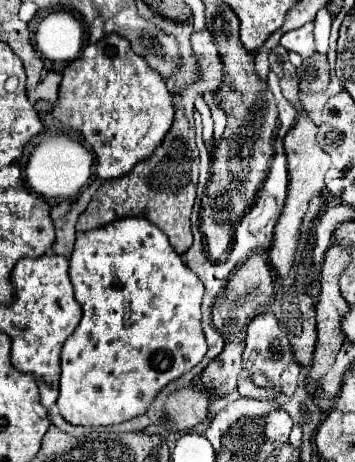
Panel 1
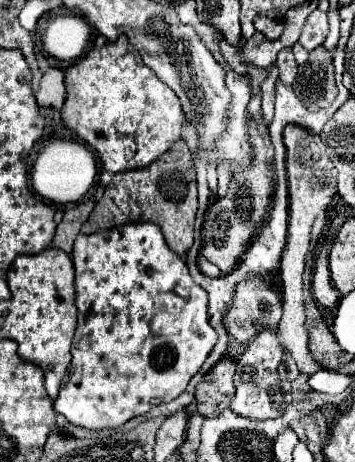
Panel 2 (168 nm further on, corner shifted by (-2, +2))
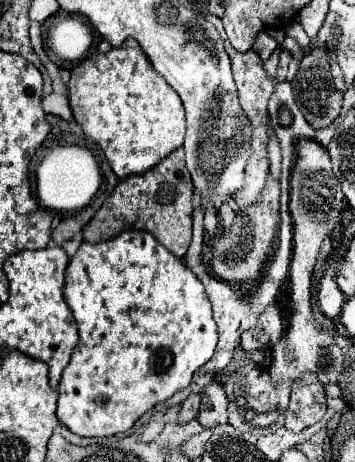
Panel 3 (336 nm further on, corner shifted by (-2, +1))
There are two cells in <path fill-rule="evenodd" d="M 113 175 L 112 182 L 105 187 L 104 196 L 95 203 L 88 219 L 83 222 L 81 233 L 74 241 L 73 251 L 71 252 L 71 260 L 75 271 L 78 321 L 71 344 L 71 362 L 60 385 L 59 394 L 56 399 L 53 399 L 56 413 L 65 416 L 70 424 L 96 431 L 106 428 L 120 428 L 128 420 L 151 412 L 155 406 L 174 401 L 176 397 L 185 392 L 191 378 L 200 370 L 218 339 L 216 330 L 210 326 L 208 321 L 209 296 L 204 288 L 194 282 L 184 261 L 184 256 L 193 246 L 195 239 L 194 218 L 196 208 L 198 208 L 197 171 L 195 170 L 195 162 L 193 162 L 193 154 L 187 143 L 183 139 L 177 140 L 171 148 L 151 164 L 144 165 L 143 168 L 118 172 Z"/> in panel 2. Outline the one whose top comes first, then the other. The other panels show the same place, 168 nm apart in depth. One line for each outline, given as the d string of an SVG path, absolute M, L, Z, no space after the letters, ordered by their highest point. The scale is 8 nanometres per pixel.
M177 140L171 148L143 168L113 174L104 196L95 203L81 226L82 234L121 226L129 222L155 222L160 226L168 247L180 257L187 255L195 239L194 223L198 208L197 171L193 154L185 140Z
M129 222L121 226L112 227L109 230L101 230L92 234L79 233L74 241L71 260L75 271L76 306L78 307L78 321L71 344L71 362L59 388L59 394L53 399L53 406L57 414L62 414L74 426L90 430L117 429L128 420L151 412L159 404L167 404L185 392L191 382L191 378L197 374L208 355L216 344L218 334L210 326L207 307L209 296L194 282L190 275L184 257L180 257L168 247L162 235L160 226L155 222Z

